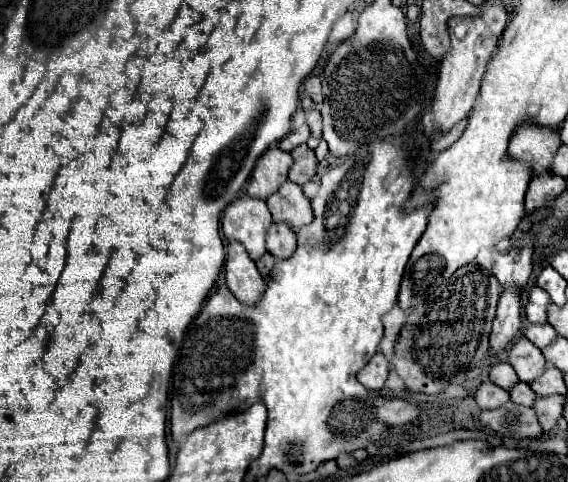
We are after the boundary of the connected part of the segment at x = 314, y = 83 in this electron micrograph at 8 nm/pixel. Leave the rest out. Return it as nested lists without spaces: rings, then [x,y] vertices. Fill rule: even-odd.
[[[307,77],[305,79],[305,93],[319,105],[321,101],[323,101],[323,97],[321,97],[321,79],[319,77]]]

